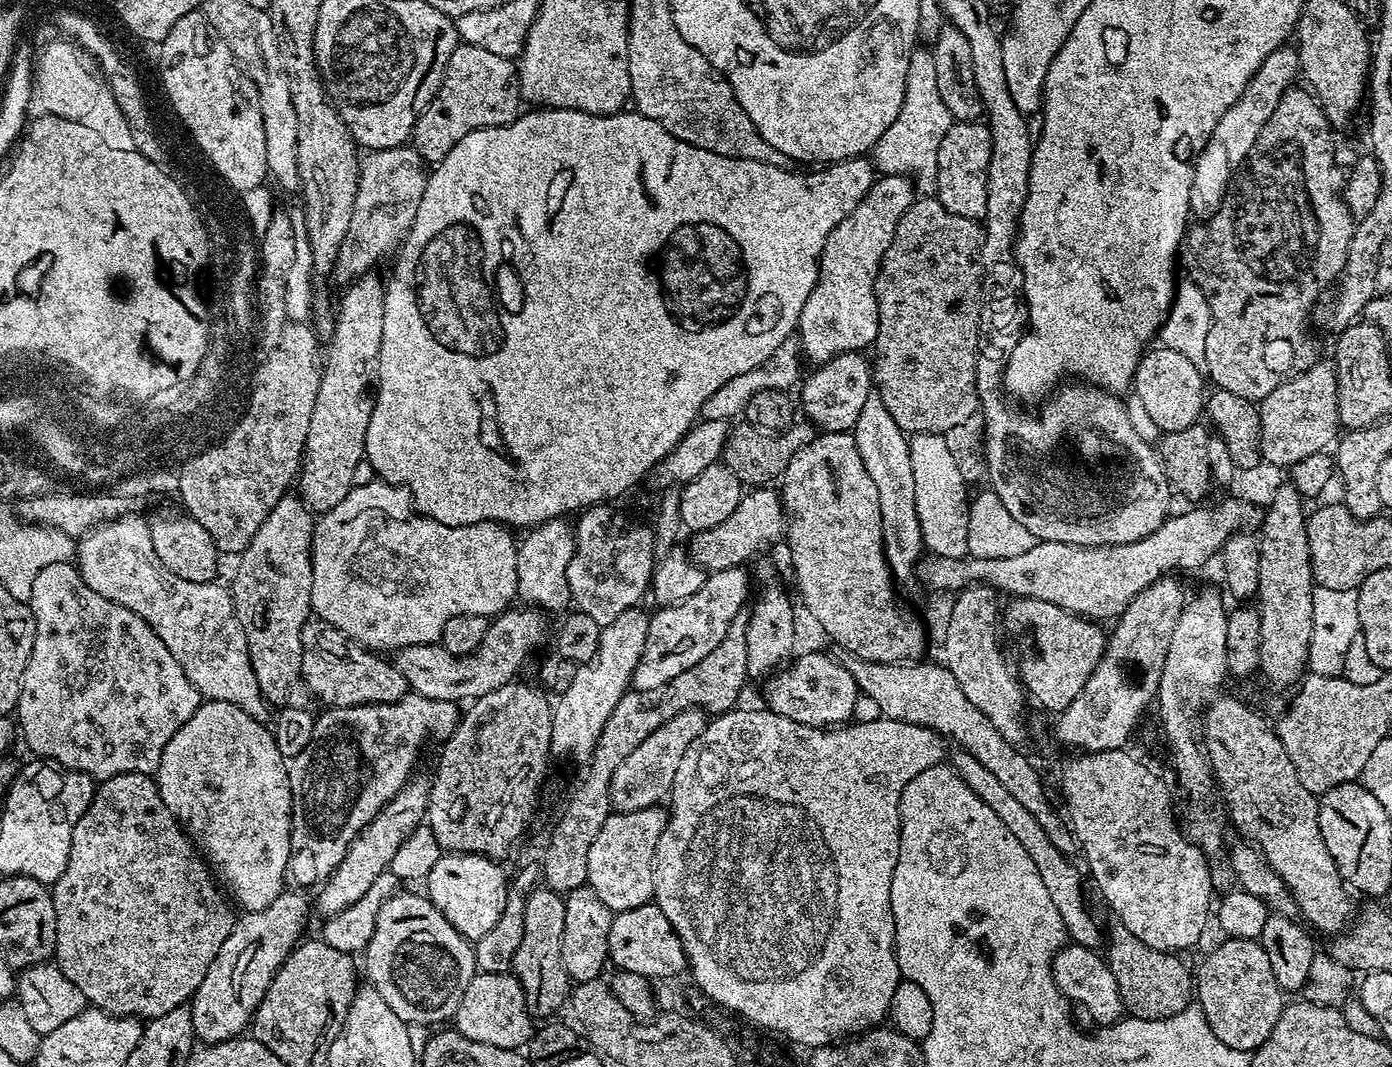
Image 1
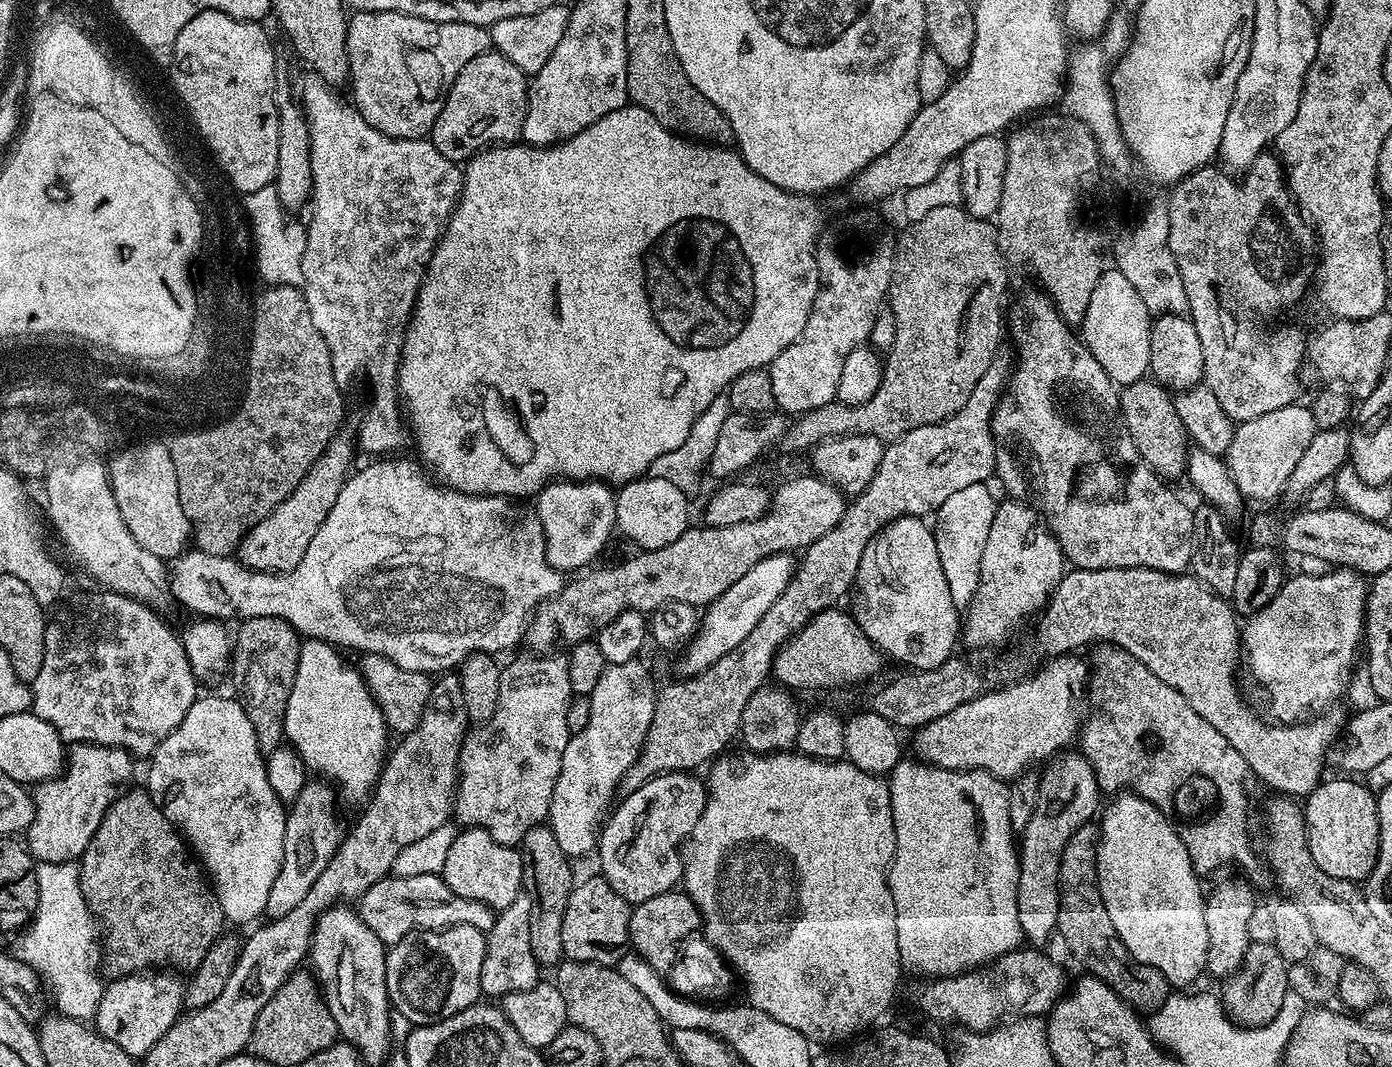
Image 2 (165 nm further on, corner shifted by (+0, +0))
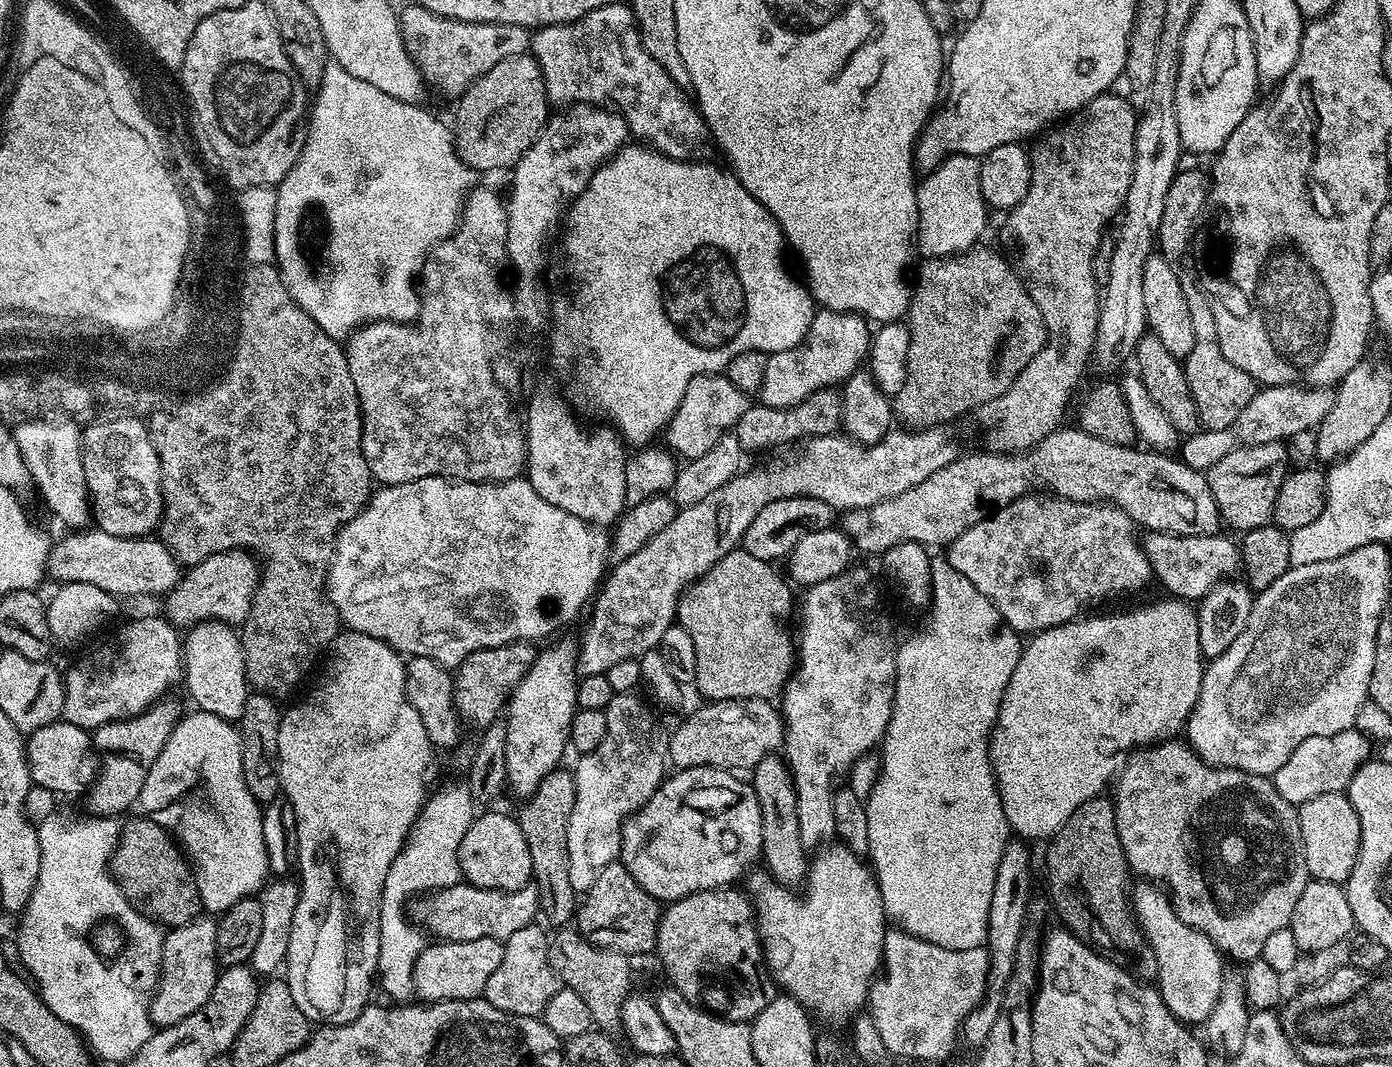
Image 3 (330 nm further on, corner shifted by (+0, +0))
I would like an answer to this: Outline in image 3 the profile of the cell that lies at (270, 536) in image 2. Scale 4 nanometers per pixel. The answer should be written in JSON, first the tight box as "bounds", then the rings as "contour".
{"bounds":[163,548,261,630],"contour":[[[235,548],[222,554],[210,554],[210,558],[191,565],[181,575],[179,583],[167,593],[163,601],[163,615],[169,624],[180,630],[191,629],[201,621],[220,621],[231,626],[243,625],[250,614],[250,606],[256,587],[260,585],[261,575],[257,557],[243,548]]]}

